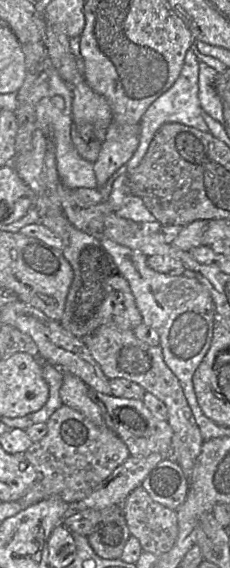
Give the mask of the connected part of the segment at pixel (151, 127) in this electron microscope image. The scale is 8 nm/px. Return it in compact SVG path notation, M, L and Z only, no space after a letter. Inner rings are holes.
M188 50L180 75L174 82L174 84L164 92L159 98L157 98L144 113L141 122L139 124L139 143L138 146L126 164L126 170L132 172L142 158L145 156L148 147L154 138L159 128L166 123L179 123L193 128L197 128L201 131L209 132L207 123L204 118L204 111L200 105L198 99L198 75L199 75L199 63L195 52Z

